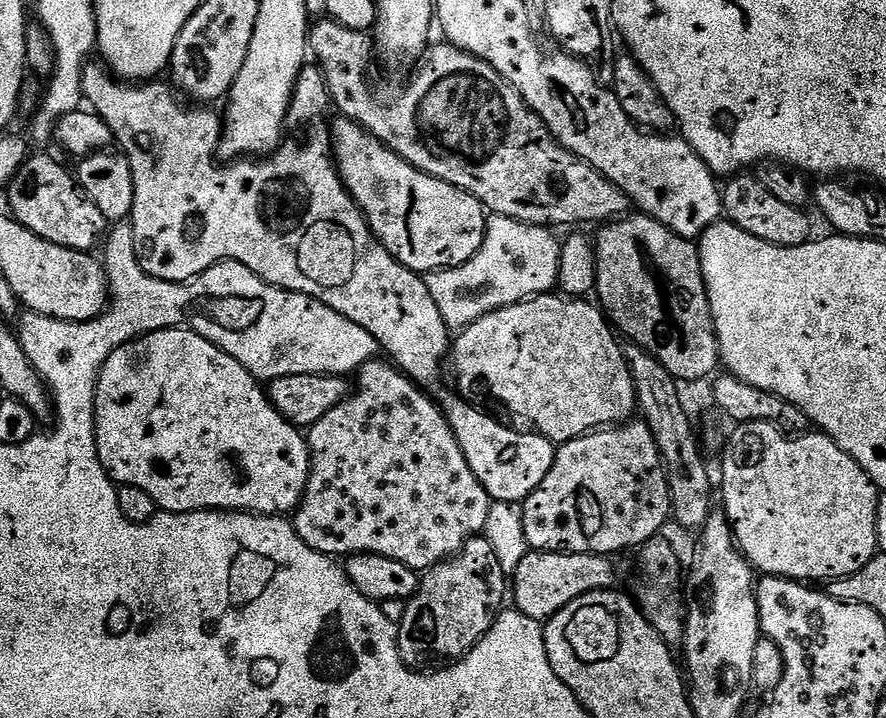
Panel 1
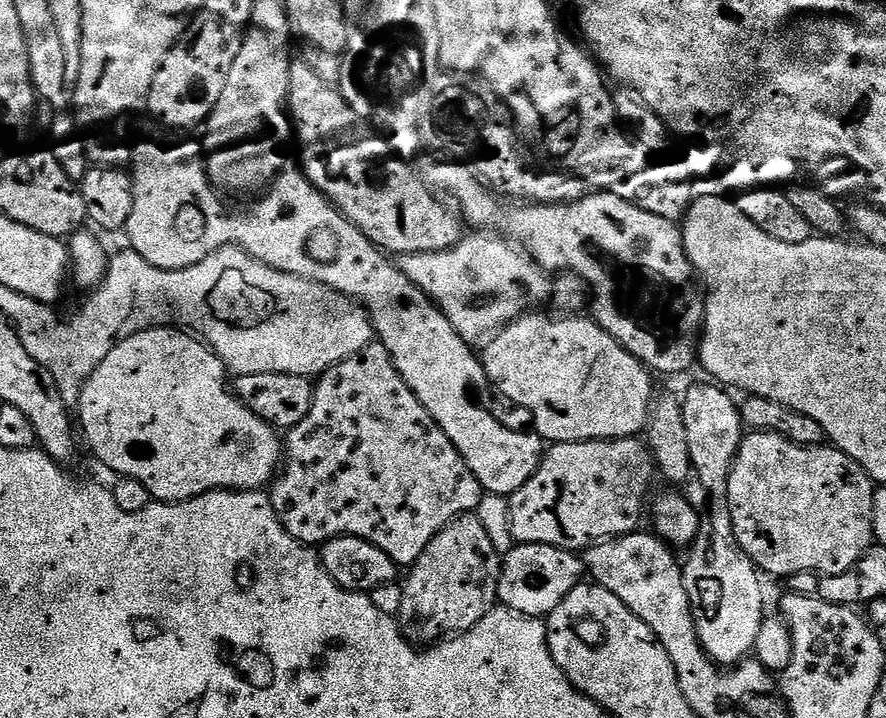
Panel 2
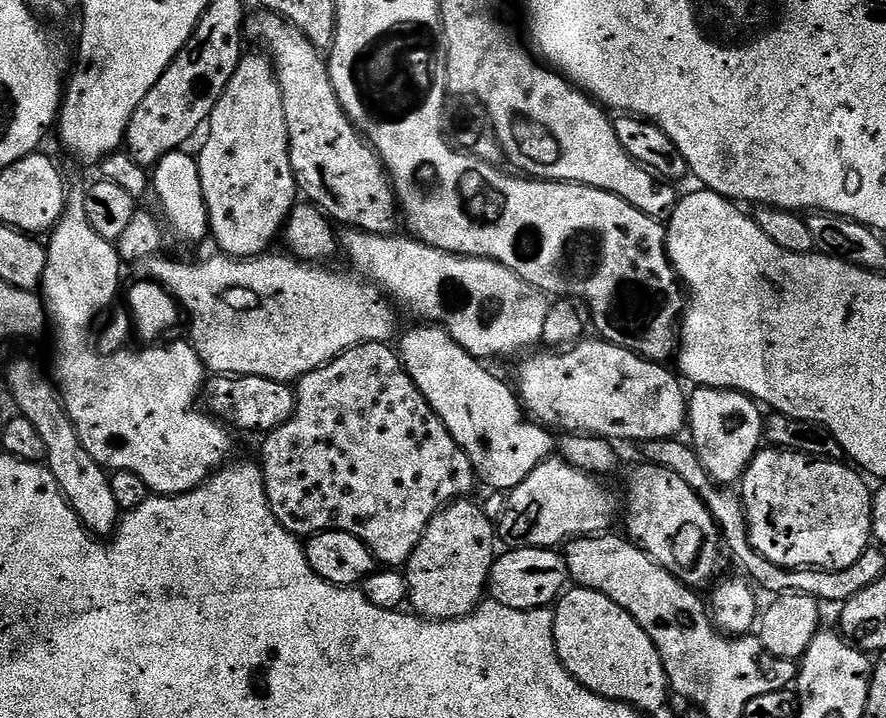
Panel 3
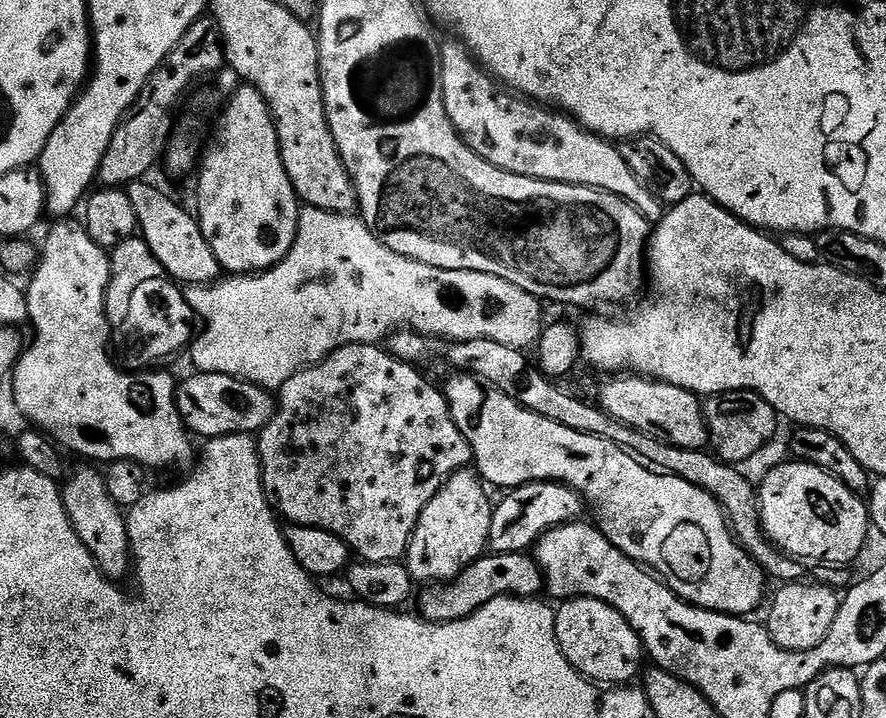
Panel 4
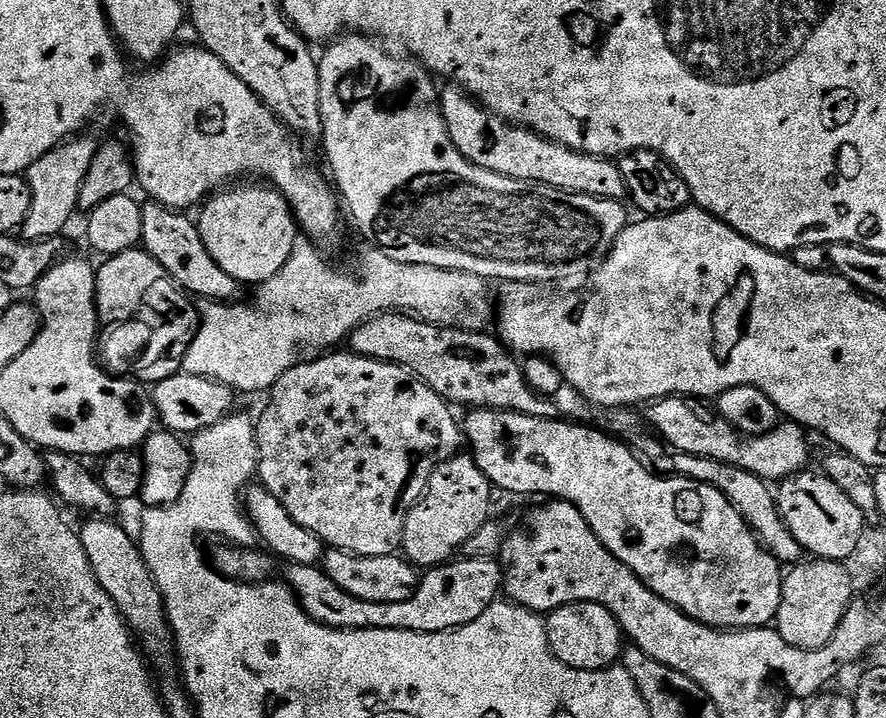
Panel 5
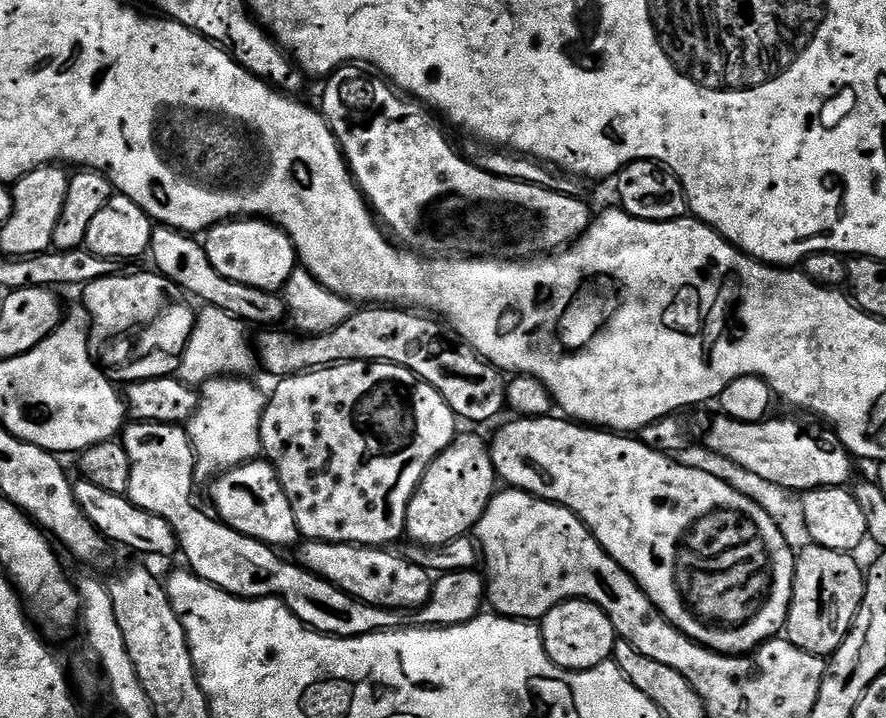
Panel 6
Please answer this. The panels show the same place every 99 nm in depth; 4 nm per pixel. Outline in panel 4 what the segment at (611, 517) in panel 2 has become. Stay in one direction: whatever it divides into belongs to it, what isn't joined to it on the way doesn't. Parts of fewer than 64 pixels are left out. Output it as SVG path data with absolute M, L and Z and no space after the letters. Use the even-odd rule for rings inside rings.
M536 480L533 484L523 484L521 488L511 489L505 501L492 509L488 548L493 553L527 553L551 528L575 521L579 517L576 515L580 508L582 512L580 493L573 488L567 488L565 484L557 484L554 480Z

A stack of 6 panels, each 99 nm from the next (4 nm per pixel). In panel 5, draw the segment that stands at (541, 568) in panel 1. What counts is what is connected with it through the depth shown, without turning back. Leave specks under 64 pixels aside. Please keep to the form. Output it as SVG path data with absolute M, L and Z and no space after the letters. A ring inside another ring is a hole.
M453 558L447 564L429 568L419 577L414 594L406 598L406 602L362 602L362 598L354 598L354 594L346 594L334 578L327 576L323 567L311 564L288 564L286 583L296 594L297 600L304 607L305 614L312 620L325 624L328 628L377 628L378 630L410 630L411 632L452 632L456 628L474 622L492 604L497 603L504 586L504 569L499 559L486 558Z

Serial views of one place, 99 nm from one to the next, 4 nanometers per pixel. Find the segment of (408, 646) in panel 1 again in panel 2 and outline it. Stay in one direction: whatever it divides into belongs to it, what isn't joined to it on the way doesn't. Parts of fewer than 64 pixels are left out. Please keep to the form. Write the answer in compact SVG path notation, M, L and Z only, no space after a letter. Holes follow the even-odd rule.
M476 514L452 520L433 538L430 546L422 552L422 558L418 558L418 562L407 569L408 581L403 581L402 584L404 597L398 623L408 643L413 646L432 646L478 626L478 622L482 622L482 618L486 618L486 614L497 607L501 563L502 556L496 552L494 543L490 542L490 537Z

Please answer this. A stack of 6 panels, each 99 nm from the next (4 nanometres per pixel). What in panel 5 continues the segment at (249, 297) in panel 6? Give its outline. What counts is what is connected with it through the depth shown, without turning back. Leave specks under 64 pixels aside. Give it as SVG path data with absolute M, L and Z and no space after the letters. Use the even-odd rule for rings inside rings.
M155 202L145 203L142 207L143 251L151 254L166 270L168 277L193 297L205 300L235 301L239 297L236 295L242 292L241 284L230 274L226 274L226 270L222 266L218 266L218 262L214 258L210 258L210 250L208 249L208 245L202 242L197 221L193 217L191 220L188 216L191 215L174 208L167 208L165 204Z

